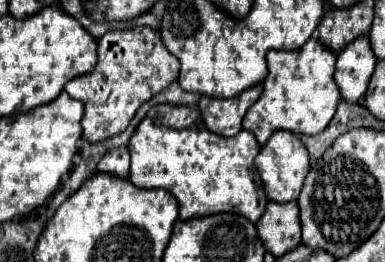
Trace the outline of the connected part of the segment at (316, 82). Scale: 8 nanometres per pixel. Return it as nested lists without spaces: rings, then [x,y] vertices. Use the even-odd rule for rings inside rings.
[[[309,38],[299,50],[269,50],[267,66],[269,74],[263,82],[263,94],[247,110],[243,128],[253,132],[263,146],[275,130],[291,130],[301,134],[319,134],[331,122],[337,104],[341,102],[341,92],[333,78],[337,54],[325,48],[321,40]]]

